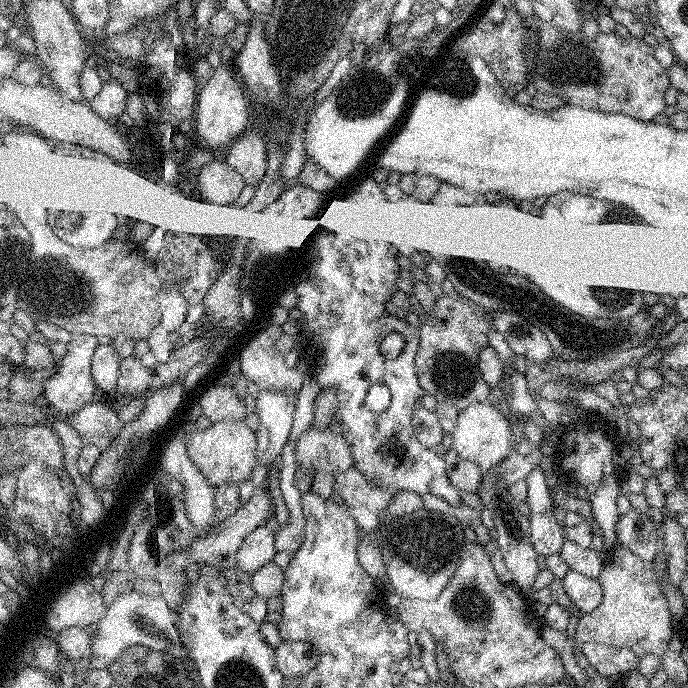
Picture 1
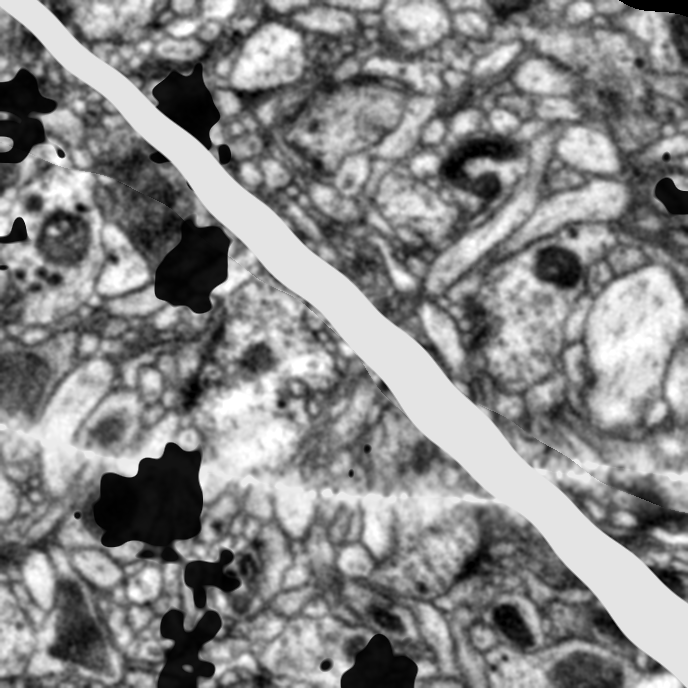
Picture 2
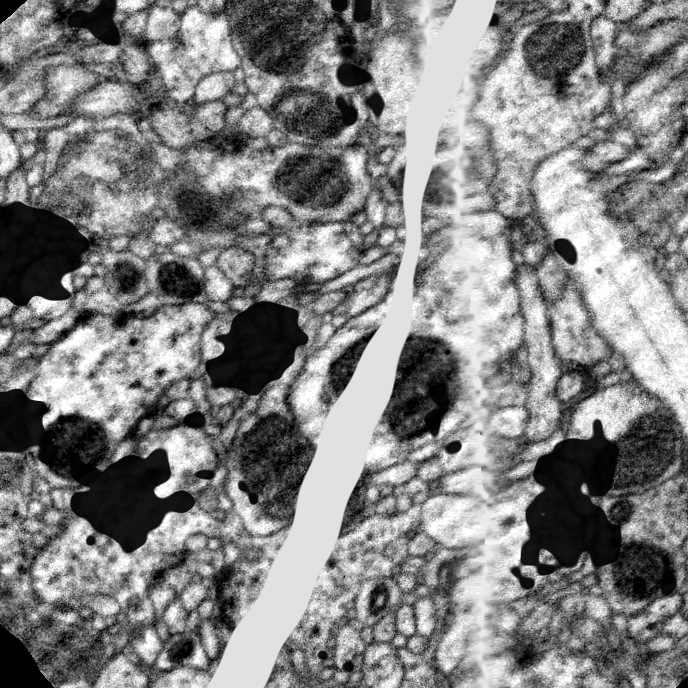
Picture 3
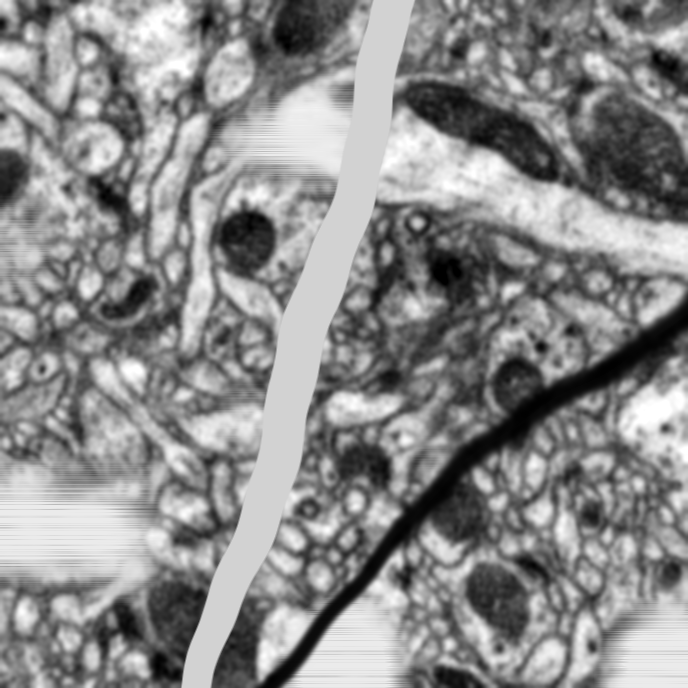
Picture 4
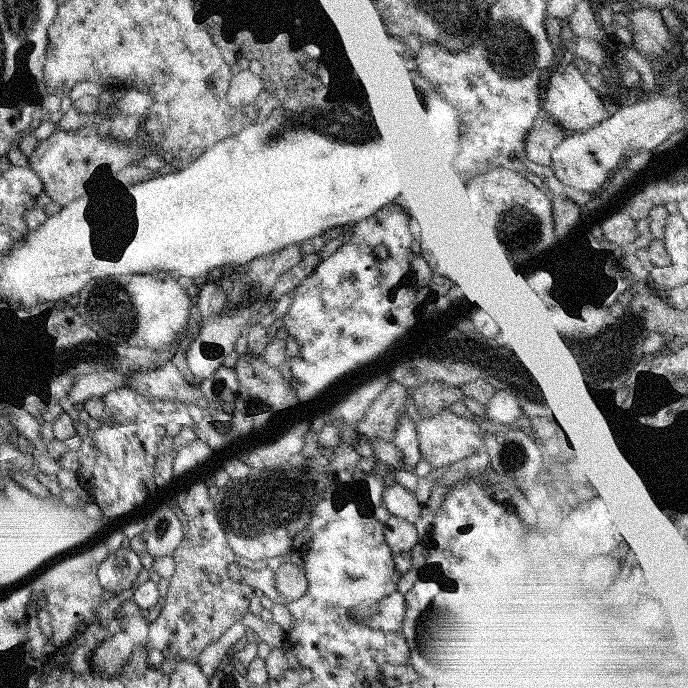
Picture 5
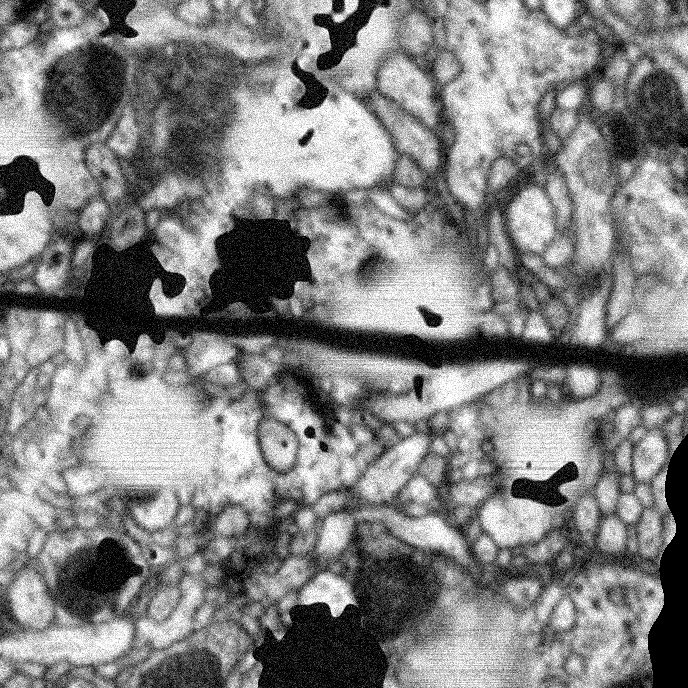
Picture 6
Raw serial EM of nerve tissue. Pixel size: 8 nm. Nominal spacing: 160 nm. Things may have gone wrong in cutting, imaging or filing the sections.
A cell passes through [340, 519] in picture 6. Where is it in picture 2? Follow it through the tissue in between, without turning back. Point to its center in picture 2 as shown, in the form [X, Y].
[142, 304]

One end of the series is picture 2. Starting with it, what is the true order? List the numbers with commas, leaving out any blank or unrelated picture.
2, 6, 4, 1, 5, 3

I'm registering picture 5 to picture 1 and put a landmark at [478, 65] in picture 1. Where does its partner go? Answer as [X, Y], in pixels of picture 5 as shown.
[227, 134]

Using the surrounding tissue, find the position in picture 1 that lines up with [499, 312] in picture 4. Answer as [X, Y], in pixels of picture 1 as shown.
[425, 284]

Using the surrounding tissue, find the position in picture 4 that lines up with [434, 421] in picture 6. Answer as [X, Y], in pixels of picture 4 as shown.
[172, 435]

